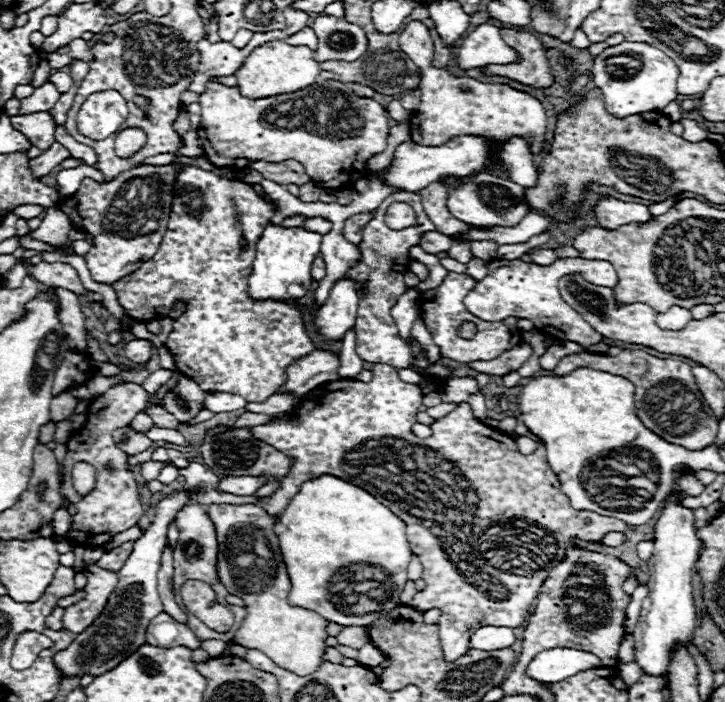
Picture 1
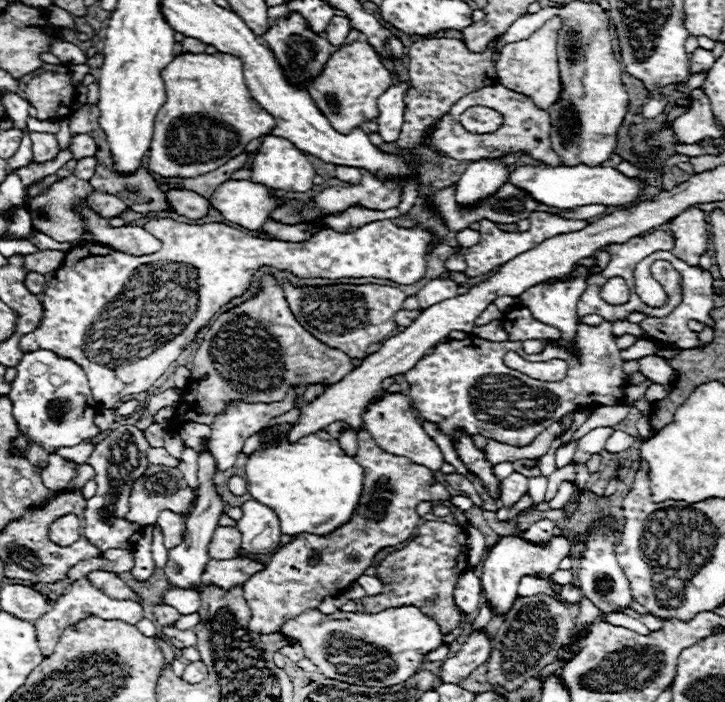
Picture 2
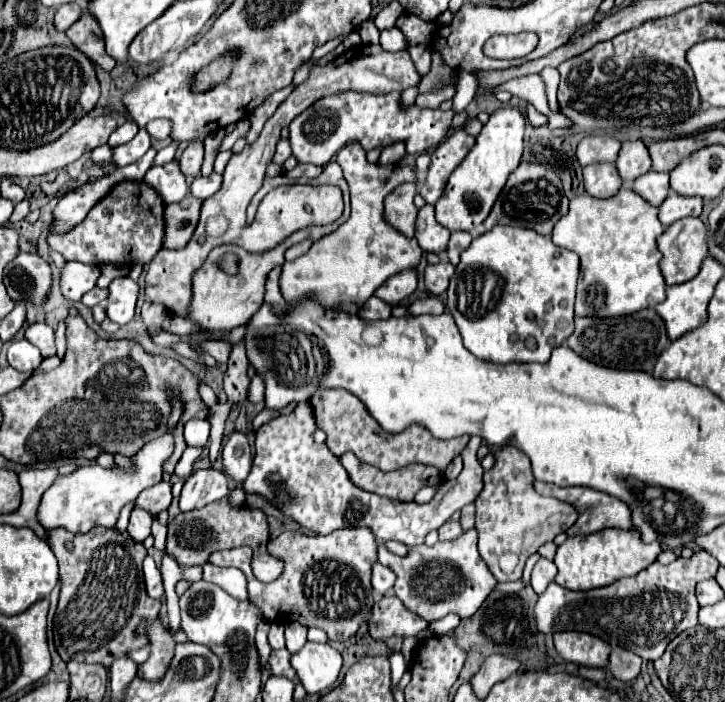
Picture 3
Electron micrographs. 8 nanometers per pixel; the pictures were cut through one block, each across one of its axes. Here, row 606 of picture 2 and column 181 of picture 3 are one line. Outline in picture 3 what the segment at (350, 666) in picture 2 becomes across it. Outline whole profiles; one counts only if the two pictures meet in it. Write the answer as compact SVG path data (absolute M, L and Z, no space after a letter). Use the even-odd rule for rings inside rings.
M168 388L166 392L170 396L170 406L172 406L172 412L170 412L170 418L168 418L168 430L160 438L150 440L140 452L136 452L132 456L132 462L134 462L132 470L124 470L120 466L102 468L98 464L88 464L84 468L80 466L76 472L72 472L68 476L58 476L56 478L56 482L44 492L40 508L38 508L38 522L46 530L62 526L70 532L84 534L94 526L114 528L120 508L126 502L136 500L142 490L146 490L146 488L158 484L158 480L162 480L162 464L174 452L174 434L172 434L172 430L176 428L182 412L184 412L184 402L180 400L178 390Z

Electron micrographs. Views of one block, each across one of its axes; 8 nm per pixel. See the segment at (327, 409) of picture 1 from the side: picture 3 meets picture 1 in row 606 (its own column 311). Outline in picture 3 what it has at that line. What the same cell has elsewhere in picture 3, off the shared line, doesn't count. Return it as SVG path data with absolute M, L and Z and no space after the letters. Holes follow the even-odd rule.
M300 406L288 416L278 416L262 424L256 430L256 456L244 486L246 492L262 494L286 516L294 518L298 524L316 534L330 534L338 528L366 526L374 532L376 542L396 540L406 546L418 546L424 544L424 538L430 530L438 530L454 512L474 502L482 490L484 470L477 457L482 440L478 436L471 436L462 452L464 470L460 476L456 480L446 480L430 502L414 504L370 494L350 484L346 470L328 450L328 446L312 440L314 430L316 424L308 406Z

